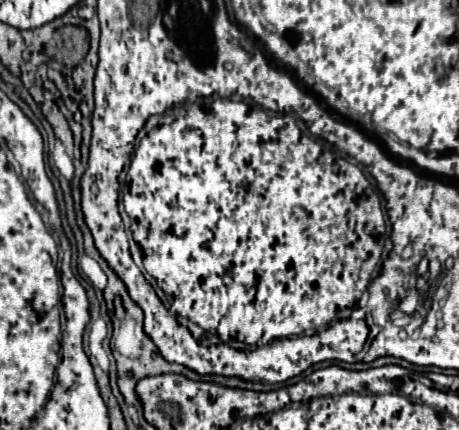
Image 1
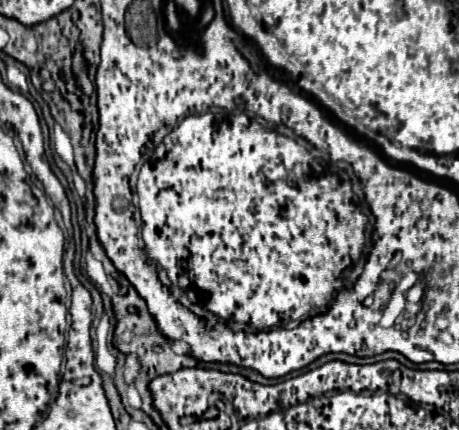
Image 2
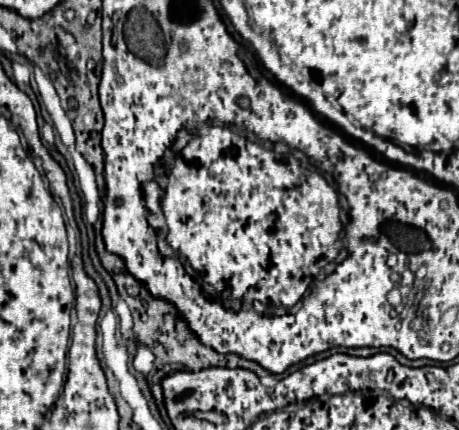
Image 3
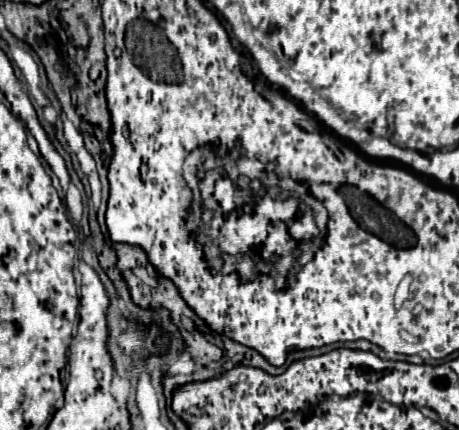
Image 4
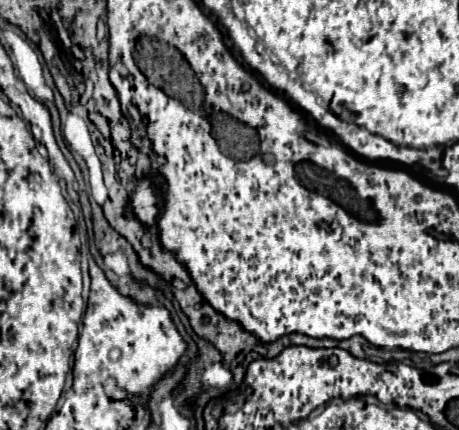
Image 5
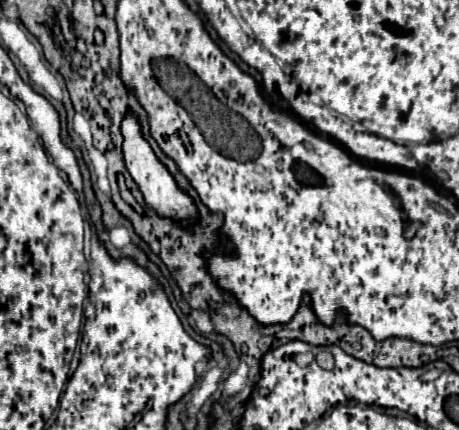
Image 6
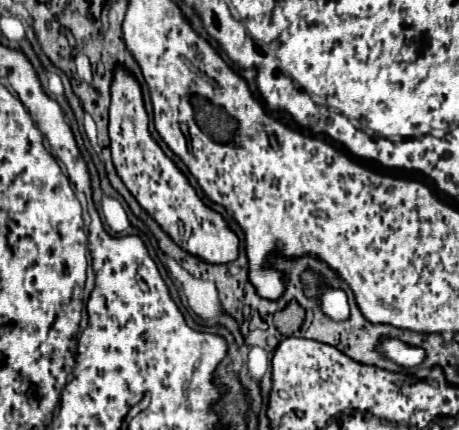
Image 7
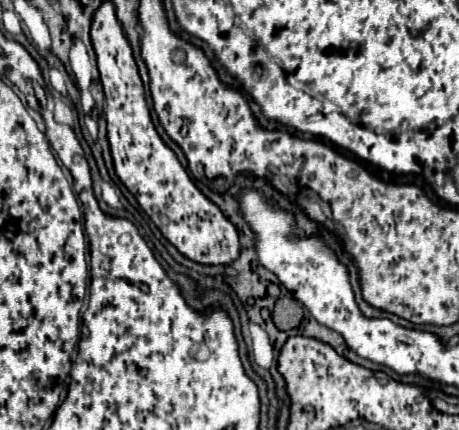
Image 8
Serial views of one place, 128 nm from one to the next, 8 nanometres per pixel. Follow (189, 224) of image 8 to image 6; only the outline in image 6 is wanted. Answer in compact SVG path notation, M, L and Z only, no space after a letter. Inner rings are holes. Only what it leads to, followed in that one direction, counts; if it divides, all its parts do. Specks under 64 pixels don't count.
M126 116L122 122L122 136L124 136L124 162L128 172L132 174L132 178L136 180L136 184L140 186L140 192L144 192L144 200L148 200L148 206L156 212L160 212L160 216L172 216L174 220L184 220L184 222L192 222L196 218L196 206L192 204L192 200L182 194L174 182L174 178L170 176L170 172L158 162L158 158L154 156L150 144L142 138L140 134L140 126L134 120L134 116Z

